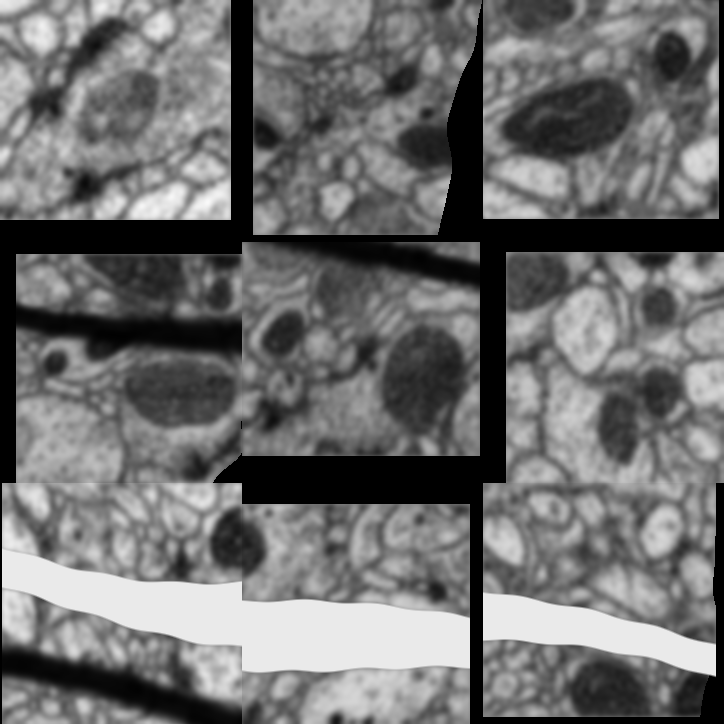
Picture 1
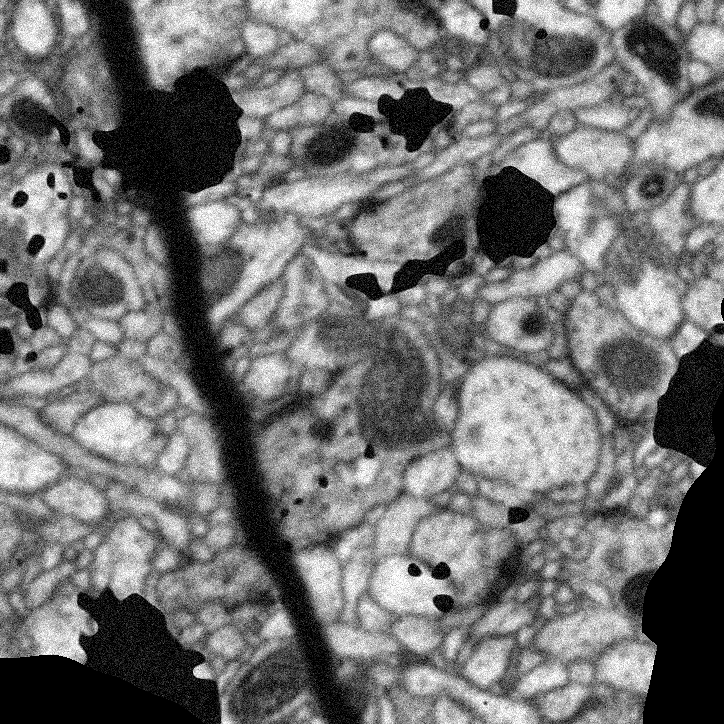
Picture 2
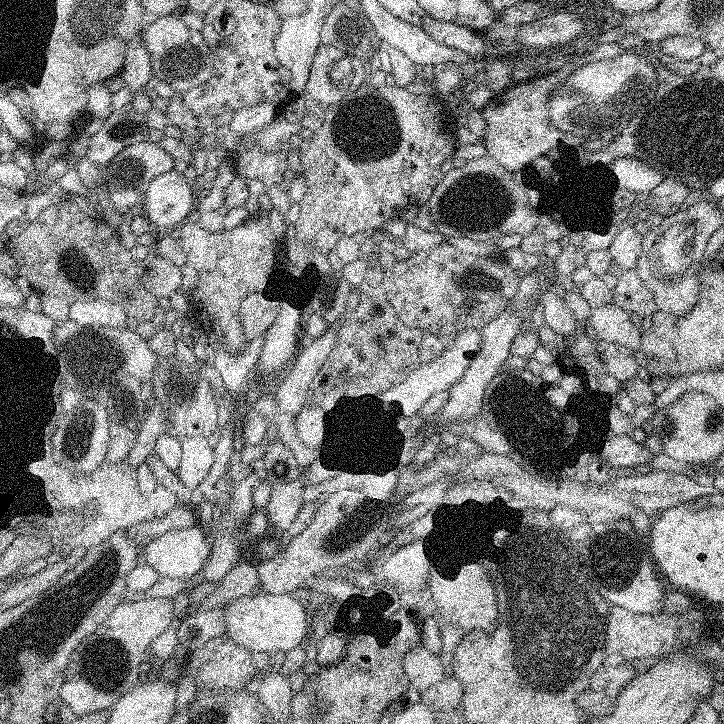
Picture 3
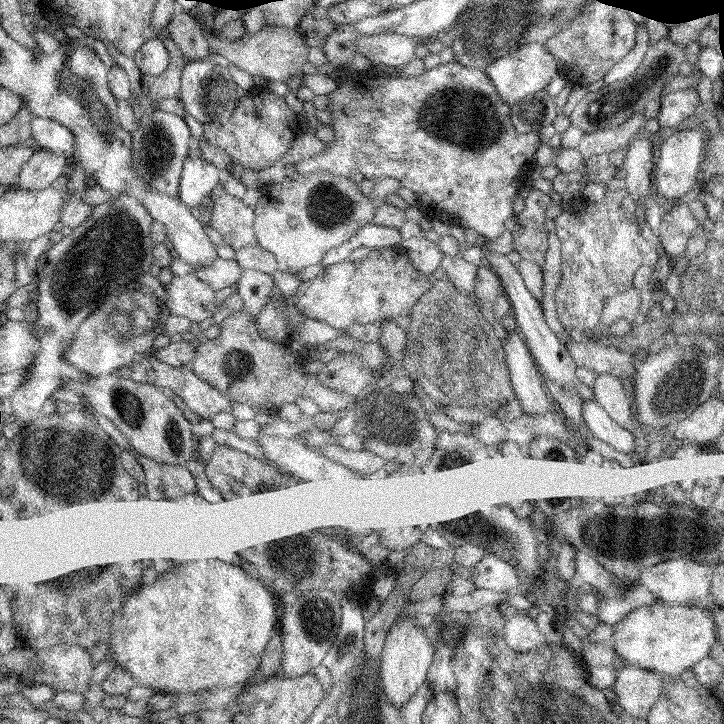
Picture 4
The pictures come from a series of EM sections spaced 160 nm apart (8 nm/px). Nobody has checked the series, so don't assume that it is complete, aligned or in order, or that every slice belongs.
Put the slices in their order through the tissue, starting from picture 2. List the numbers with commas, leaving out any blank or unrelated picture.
2, 1, 4, 3

